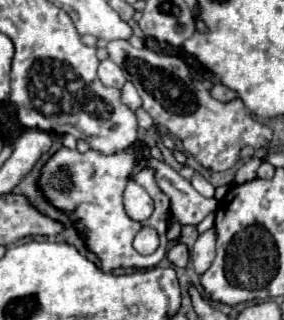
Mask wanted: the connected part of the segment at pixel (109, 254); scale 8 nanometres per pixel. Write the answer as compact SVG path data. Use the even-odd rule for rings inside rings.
M61 148L43 166L43 174L39 180L39 186L47 194L49 202L65 210L75 220L75 226L85 236L87 248L101 258L103 270L107 272L113 268L153 268L161 262L161 258L167 252L167 222L165 220L169 212L169 198L157 188L153 170L141 170L135 174L133 168L135 168L133 150L115 152L113 156L101 156L99 152L93 152L93 150L87 150L85 154L81 154L77 150ZM129 178L133 178L139 186L143 186L155 202L155 210L151 218L147 218L145 222L131 220L123 208L123 190ZM143 226L155 228L161 240L159 248L149 256L143 256L133 248L133 238Z

